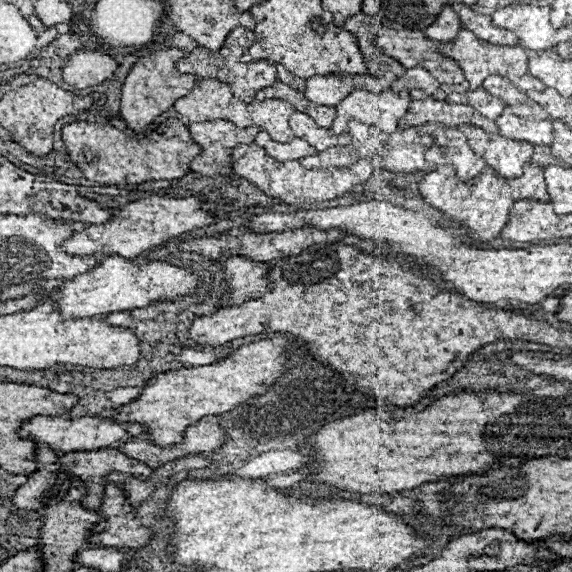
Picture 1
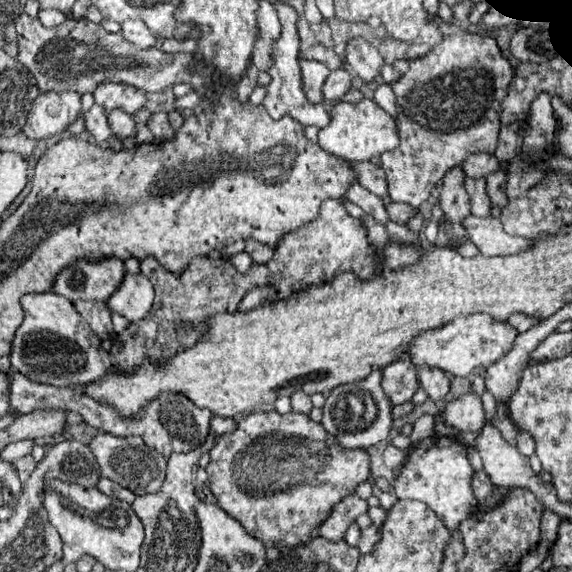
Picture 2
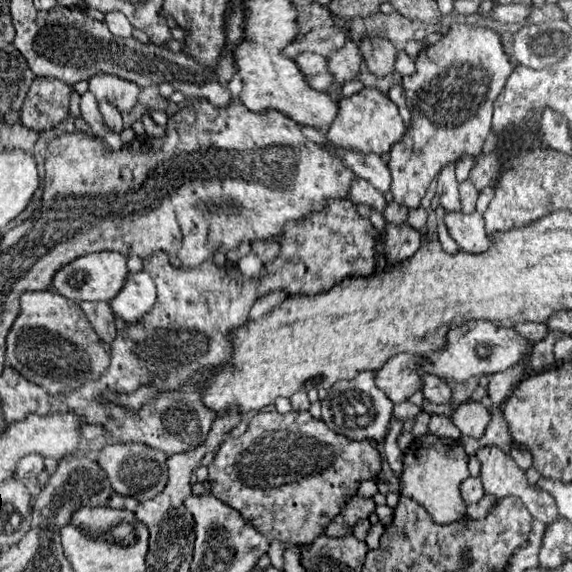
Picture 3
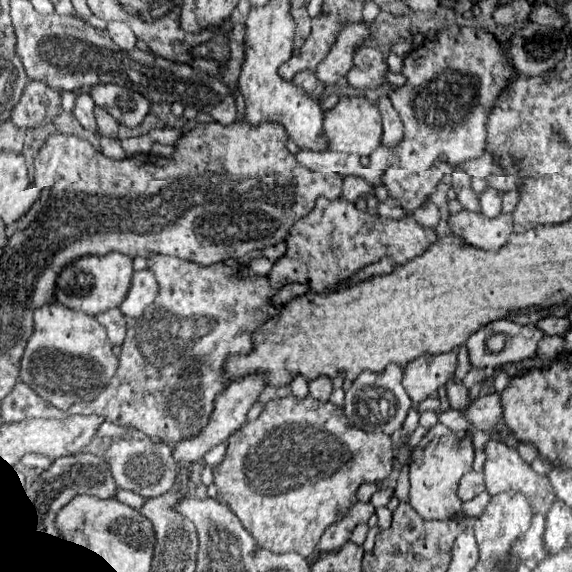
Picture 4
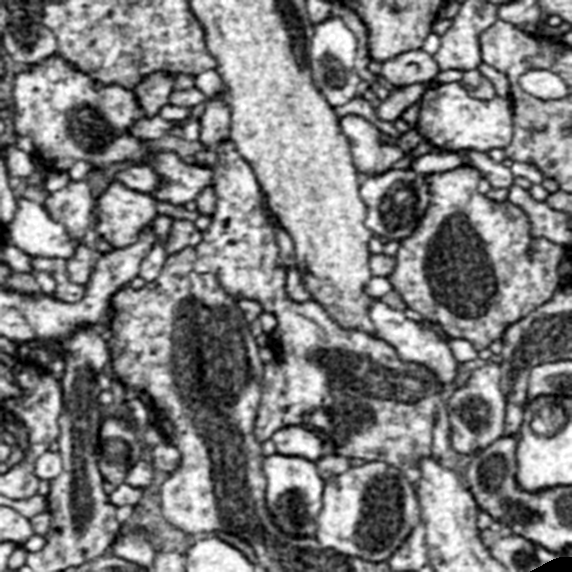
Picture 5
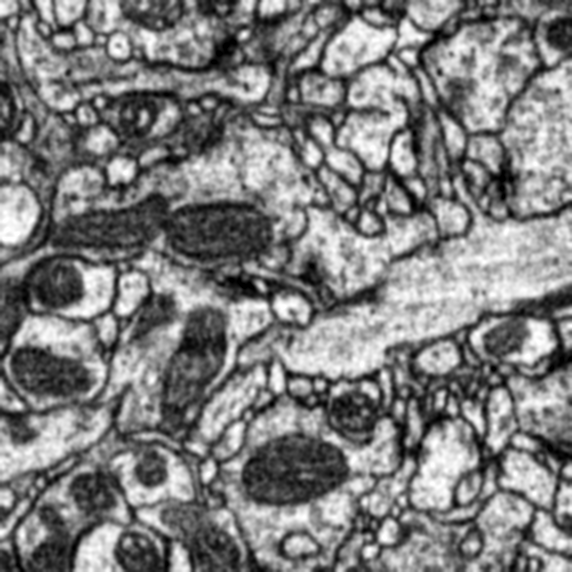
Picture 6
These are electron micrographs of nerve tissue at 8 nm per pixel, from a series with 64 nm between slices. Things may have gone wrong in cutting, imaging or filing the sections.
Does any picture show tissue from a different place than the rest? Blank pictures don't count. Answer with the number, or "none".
1

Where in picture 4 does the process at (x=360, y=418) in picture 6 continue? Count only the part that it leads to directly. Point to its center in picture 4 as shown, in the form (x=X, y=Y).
(x=377, y=403)

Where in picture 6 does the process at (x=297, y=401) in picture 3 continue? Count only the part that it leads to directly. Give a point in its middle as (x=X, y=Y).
(x=300, y=388)

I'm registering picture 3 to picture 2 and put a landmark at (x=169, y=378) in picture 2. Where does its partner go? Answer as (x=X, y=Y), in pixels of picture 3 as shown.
(x=175, y=389)

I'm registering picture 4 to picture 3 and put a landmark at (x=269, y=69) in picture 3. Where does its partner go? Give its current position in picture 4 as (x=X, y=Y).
(x=271, y=85)

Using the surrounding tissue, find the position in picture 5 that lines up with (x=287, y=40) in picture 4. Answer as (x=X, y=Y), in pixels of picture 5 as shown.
(x=34, y=293)

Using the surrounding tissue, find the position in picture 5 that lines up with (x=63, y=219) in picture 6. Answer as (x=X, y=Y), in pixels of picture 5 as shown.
(x=225, y=513)

